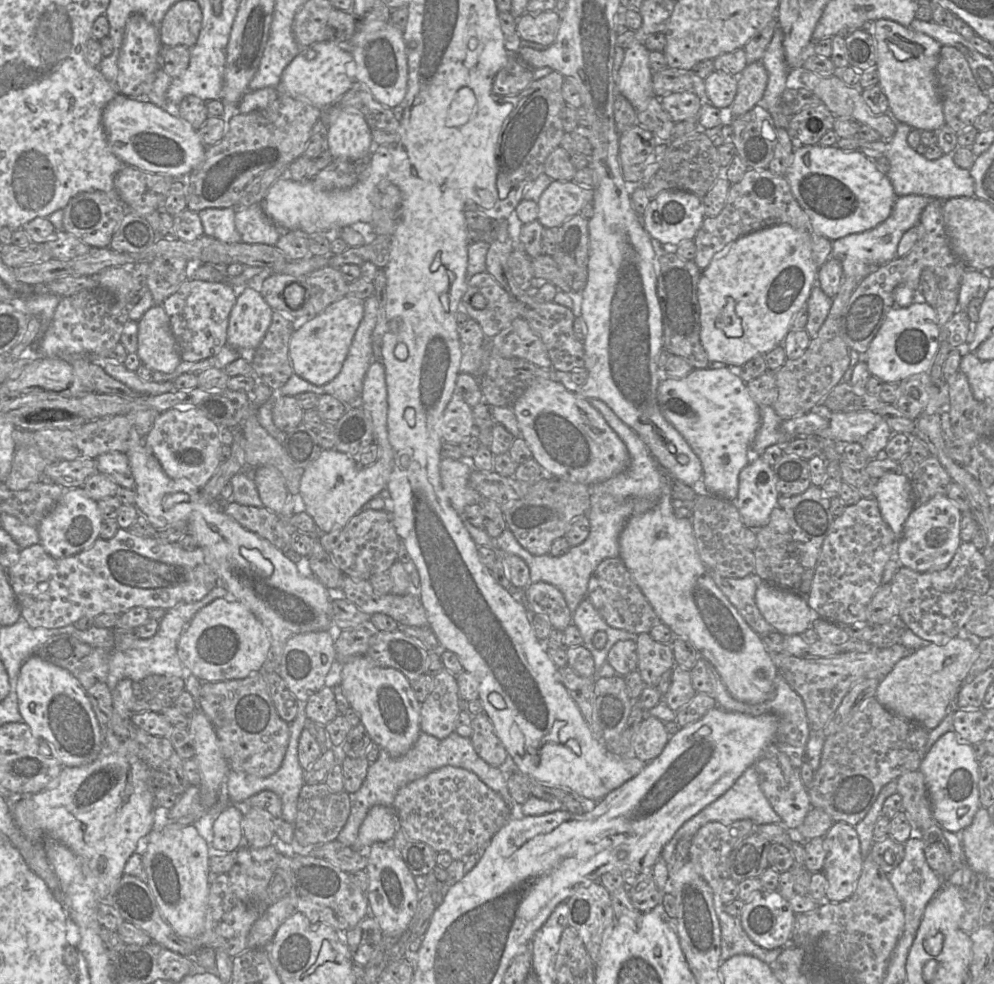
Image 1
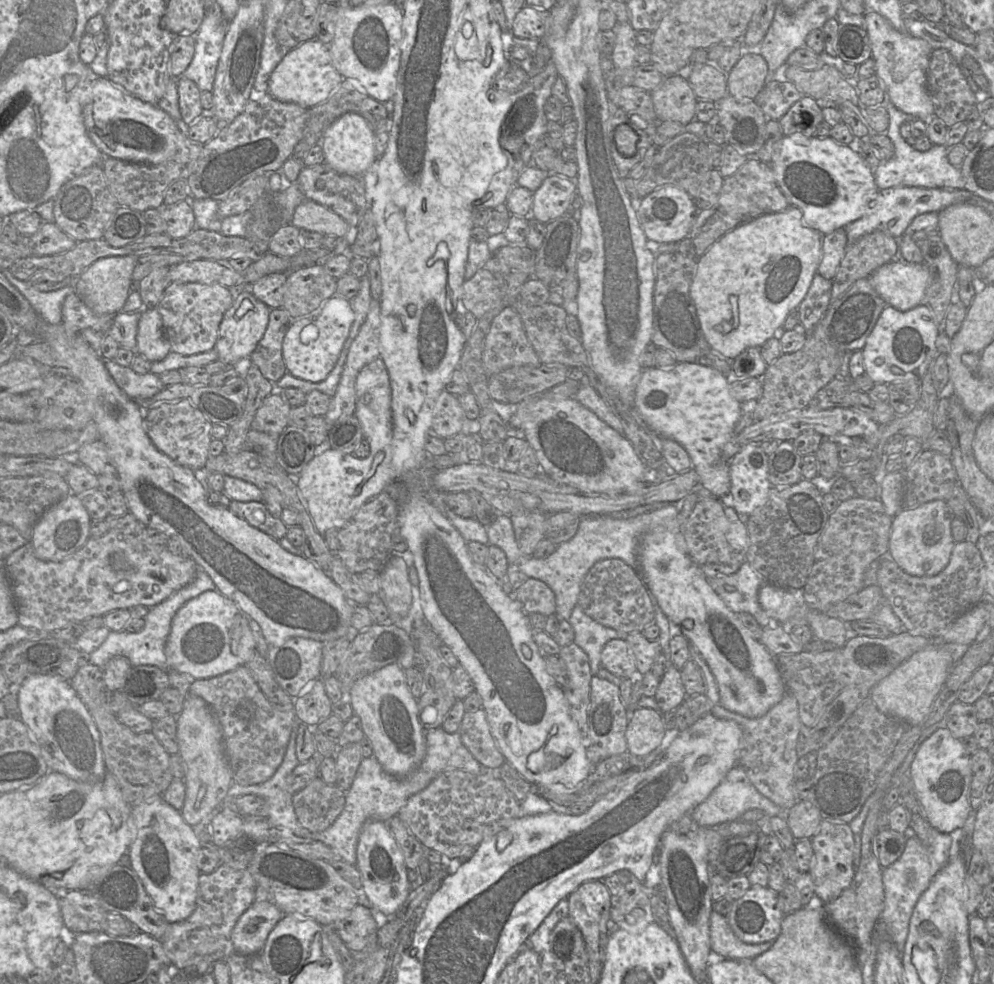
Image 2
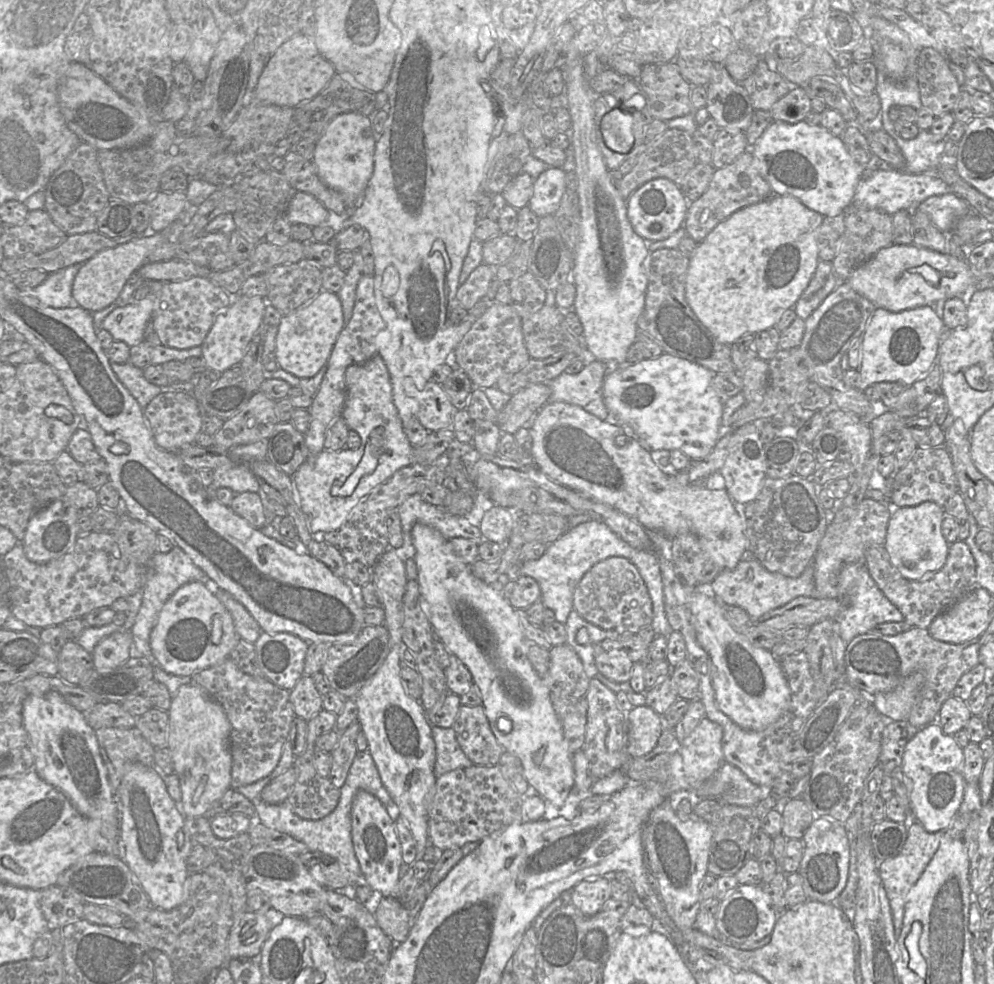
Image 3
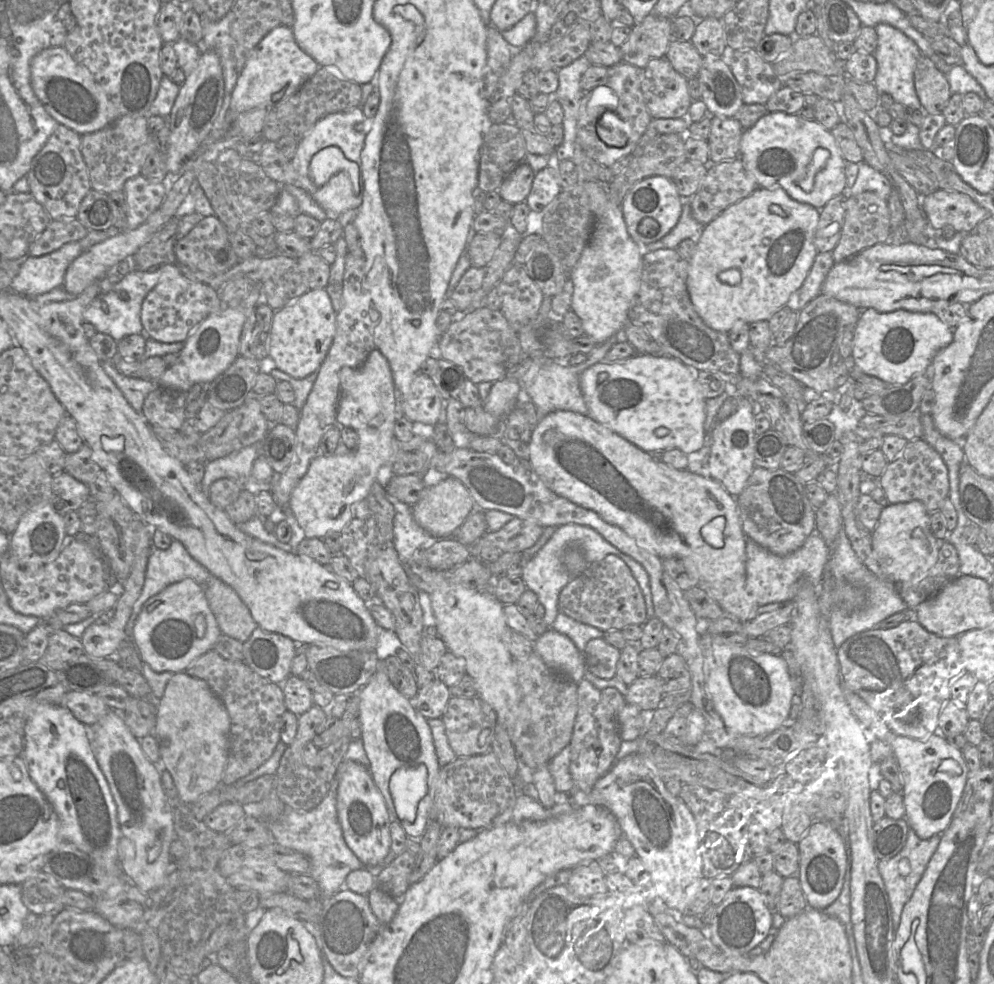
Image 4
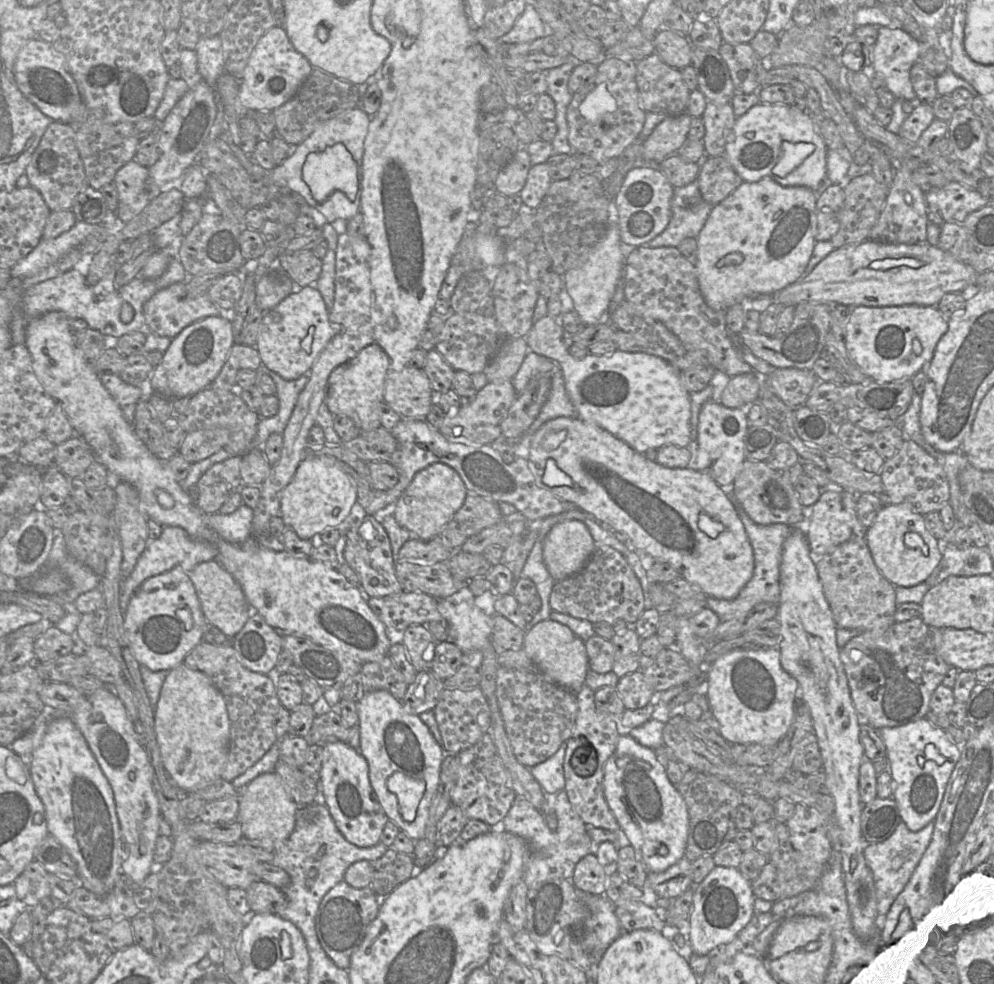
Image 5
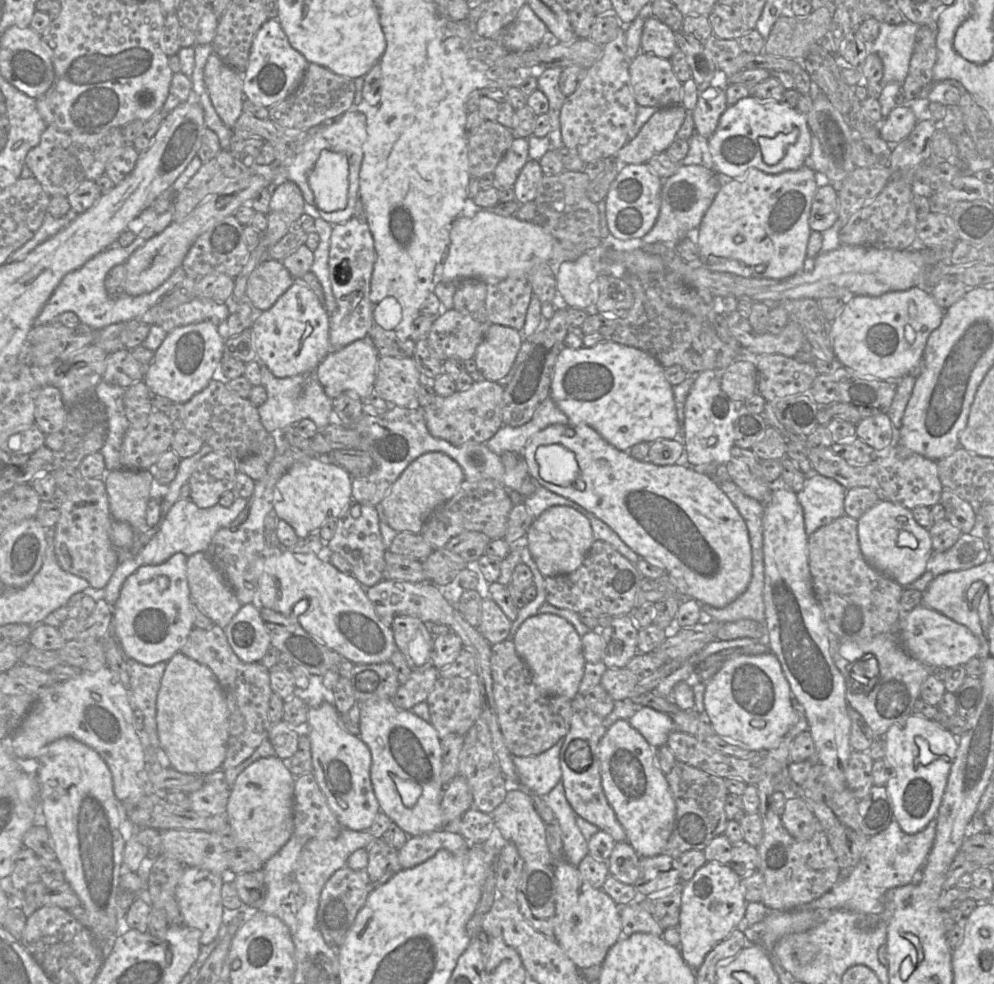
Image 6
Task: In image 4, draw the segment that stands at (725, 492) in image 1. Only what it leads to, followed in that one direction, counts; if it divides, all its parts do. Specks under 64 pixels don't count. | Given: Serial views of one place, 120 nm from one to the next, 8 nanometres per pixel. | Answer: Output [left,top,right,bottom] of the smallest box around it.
[581,354,706,455]

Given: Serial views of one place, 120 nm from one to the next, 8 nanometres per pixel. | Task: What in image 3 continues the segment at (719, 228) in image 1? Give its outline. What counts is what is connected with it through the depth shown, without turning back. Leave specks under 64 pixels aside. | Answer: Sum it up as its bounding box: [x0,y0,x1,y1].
[683,150,772,243]

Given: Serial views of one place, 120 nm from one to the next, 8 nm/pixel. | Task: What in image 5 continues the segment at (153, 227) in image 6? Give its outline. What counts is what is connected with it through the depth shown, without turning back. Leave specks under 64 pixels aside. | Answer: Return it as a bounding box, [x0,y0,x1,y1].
[10,214,189,345]

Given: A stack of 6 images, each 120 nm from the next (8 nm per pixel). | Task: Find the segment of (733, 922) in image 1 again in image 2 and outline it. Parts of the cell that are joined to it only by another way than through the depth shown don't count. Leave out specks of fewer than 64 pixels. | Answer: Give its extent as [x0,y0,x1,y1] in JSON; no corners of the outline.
[710,912,774,959]

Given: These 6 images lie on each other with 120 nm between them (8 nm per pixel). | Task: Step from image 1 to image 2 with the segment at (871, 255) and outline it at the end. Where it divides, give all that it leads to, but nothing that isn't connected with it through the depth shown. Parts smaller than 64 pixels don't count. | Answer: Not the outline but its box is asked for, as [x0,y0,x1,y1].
[843,186,975,245]

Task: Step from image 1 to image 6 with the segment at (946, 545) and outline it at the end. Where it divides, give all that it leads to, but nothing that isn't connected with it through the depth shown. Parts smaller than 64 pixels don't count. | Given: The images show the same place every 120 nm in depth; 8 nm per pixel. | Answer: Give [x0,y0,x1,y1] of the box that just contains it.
[858,501,934,589]

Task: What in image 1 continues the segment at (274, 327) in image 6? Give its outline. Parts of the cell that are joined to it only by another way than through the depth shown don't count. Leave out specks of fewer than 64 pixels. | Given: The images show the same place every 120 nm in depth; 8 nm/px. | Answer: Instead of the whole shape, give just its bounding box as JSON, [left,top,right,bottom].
[289,296,364,386]

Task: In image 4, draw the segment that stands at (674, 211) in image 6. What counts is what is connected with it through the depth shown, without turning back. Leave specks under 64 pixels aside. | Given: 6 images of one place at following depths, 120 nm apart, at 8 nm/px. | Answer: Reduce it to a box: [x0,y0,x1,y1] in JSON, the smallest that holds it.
[637,202,704,255]

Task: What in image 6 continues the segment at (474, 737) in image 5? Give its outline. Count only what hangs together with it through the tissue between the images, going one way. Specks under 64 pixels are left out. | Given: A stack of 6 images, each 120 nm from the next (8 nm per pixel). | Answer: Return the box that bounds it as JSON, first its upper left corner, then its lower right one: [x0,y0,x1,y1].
[426,674,482,739]

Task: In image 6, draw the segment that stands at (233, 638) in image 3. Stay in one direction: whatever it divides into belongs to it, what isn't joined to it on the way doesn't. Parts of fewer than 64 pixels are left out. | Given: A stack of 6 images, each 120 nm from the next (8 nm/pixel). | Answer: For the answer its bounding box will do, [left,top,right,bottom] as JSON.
[111,553,194,666]

